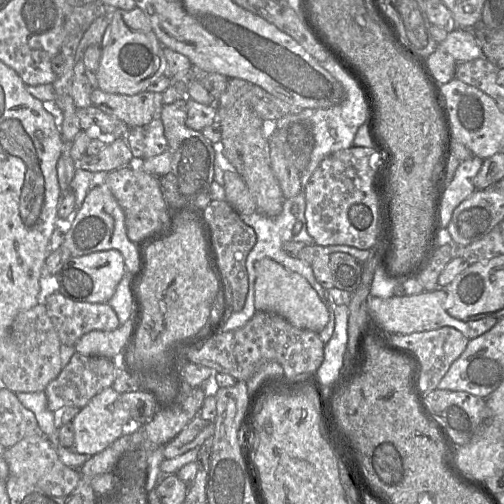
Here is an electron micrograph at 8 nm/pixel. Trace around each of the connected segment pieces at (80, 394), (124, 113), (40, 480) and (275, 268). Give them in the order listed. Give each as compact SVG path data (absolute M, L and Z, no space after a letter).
M76 351L69 363L62 368L55 379L49 382L44 390L48 409L55 412L64 406L83 408L92 397L112 386L115 380L115 368L116 359L86 356Z
M94 88L90 94L93 106L124 122L129 128L148 124L163 106L162 93L143 91L135 95L111 94Z
M37 431L17 442L14 446L6 448L4 459L9 468L9 476L19 476L39 487L42 491L62 497L70 494L78 485L80 474L76 468L64 465L47 437L42 431Z
M271 258L255 263L256 281L254 306L256 311L275 313L291 325L319 333L329 321L329 313L317 292L301 275L292 272Z

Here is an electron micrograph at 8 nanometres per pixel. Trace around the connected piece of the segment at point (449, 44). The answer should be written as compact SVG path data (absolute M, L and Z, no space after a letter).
M453 29L438 46L449 53L457 63L483 56L482 49L471 29Z

